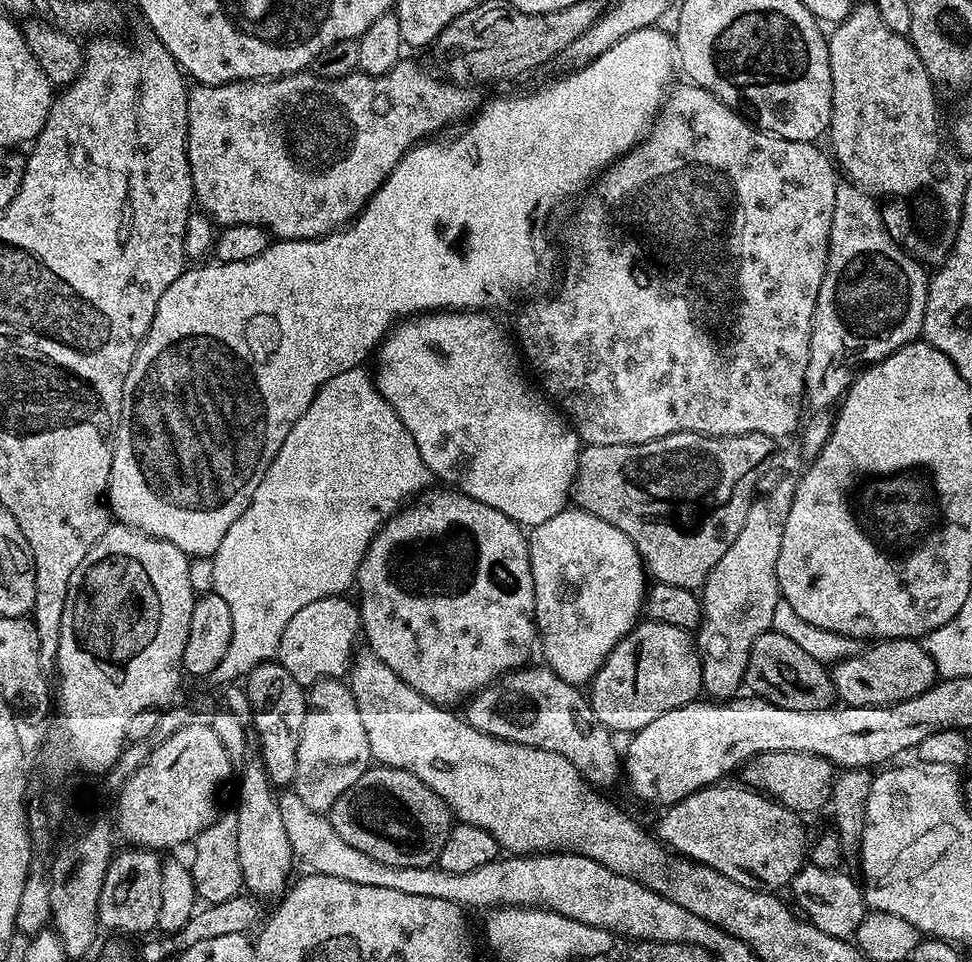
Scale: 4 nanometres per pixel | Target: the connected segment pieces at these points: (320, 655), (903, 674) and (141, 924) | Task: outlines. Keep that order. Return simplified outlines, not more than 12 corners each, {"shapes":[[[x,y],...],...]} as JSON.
{"shapes":[[[347,595],[302,606],[278,663],[302,686],[349,671],[362,636]],[[919,639],[881,640],[836,661],[850,708],[897,704],[938,679]],[[117,851],[102,882],[100,928],[151,933],[162,860]]]}

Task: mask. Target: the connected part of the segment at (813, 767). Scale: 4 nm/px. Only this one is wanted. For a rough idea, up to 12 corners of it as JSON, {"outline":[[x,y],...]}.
{"outline":[[763,752],[743,783],[790,811],[830,801],[835,767],[814,754]]}

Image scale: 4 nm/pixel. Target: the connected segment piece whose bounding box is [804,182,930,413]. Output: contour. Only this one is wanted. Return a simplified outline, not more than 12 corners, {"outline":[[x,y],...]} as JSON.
{"outline":[[841,183],[804,398],[923,333],[930,279]]}

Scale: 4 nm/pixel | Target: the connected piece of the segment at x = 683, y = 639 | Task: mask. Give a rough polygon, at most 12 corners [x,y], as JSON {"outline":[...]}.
{"outline":[[645,619],[590,681],[594,714],[634,734],[703,686],[693,633]]}

